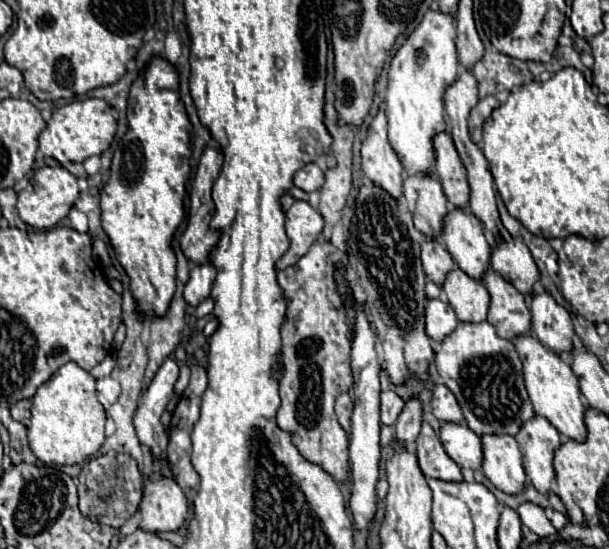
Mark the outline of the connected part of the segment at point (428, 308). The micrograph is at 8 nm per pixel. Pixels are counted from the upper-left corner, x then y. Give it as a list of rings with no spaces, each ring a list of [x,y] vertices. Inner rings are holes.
[[[427,298],[427,304],[425,304],[425,332],[431,340],[441,342],[447,334],[451,334],[451,330],[455,330],[457,322],[459,320],[457,320],[453,308],[447,306],[447,302],[443,302],[439,298]]]

